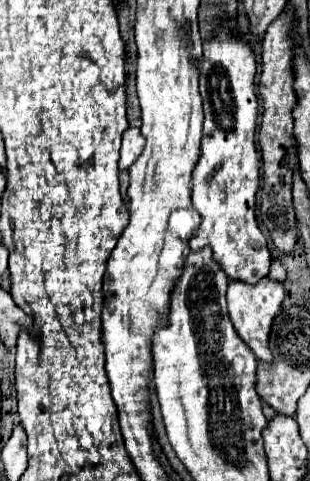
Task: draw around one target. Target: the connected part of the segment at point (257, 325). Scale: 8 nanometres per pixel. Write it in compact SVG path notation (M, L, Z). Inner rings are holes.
M269 277L259 279L257 283L245 283L245 281L229 281L227 287L227 309L229 309L229 317L239 333L239 337L251 347L251 351L255 353L257 359L261 361L271 361L271 351L269 351L269 331L271 331L271 323L273 317L279 313L281 301L285 297L283 285L279 281L273 281Z

